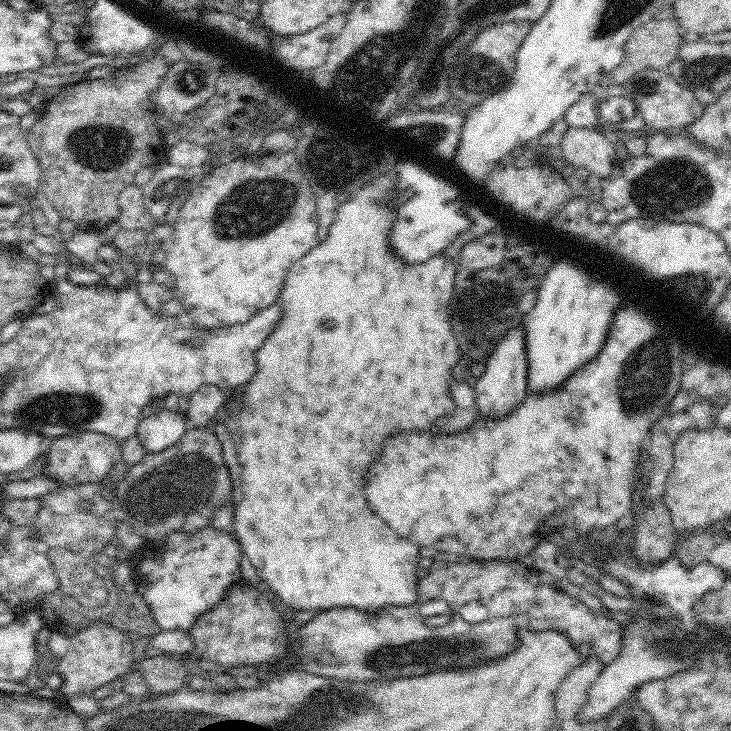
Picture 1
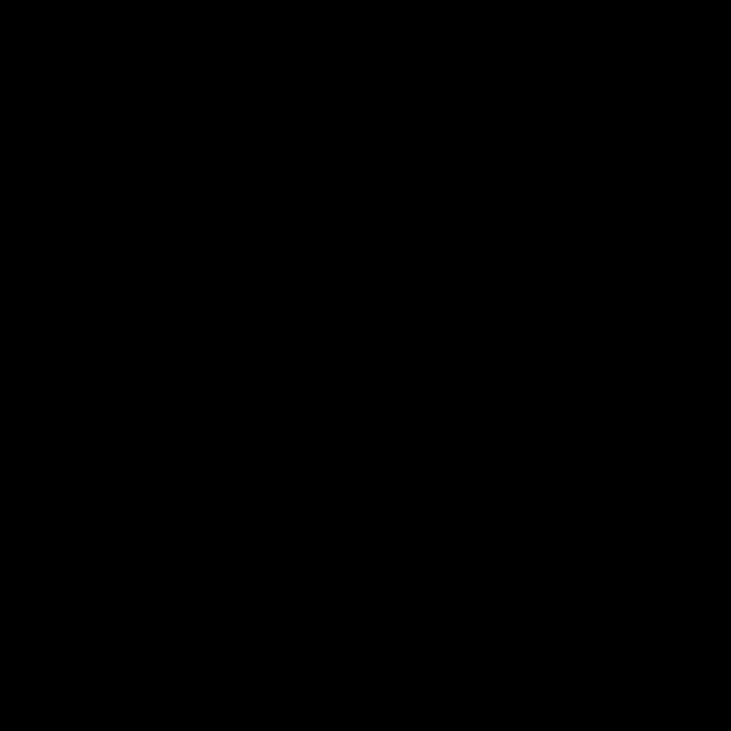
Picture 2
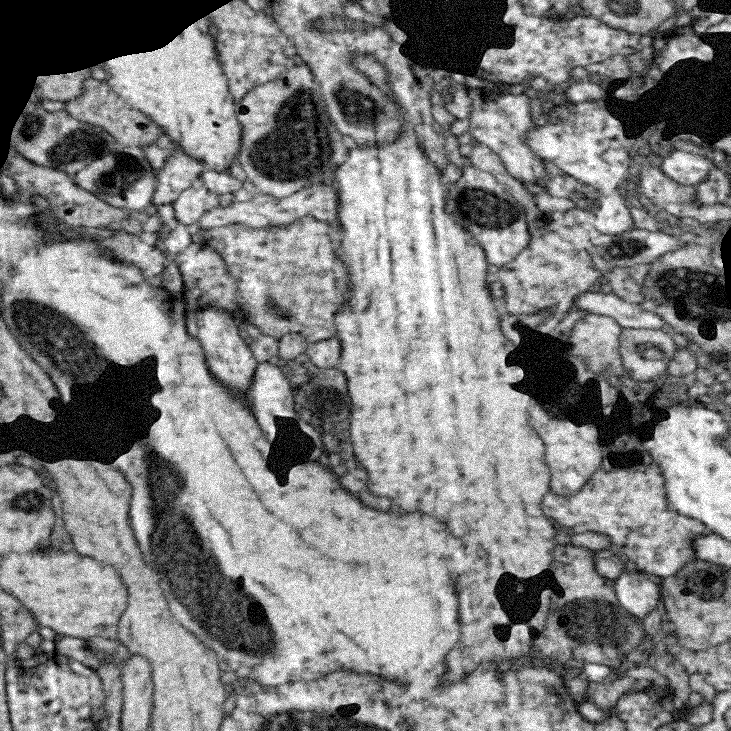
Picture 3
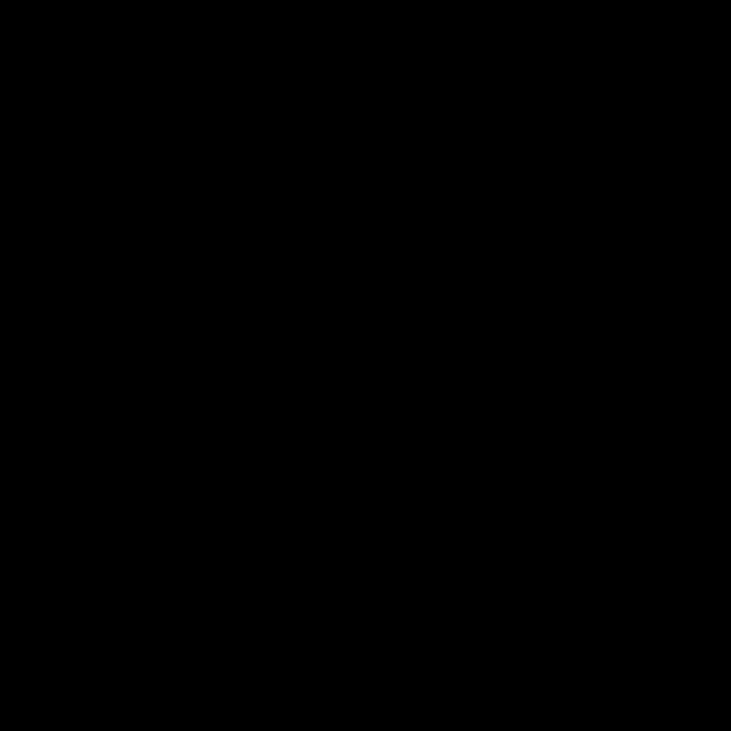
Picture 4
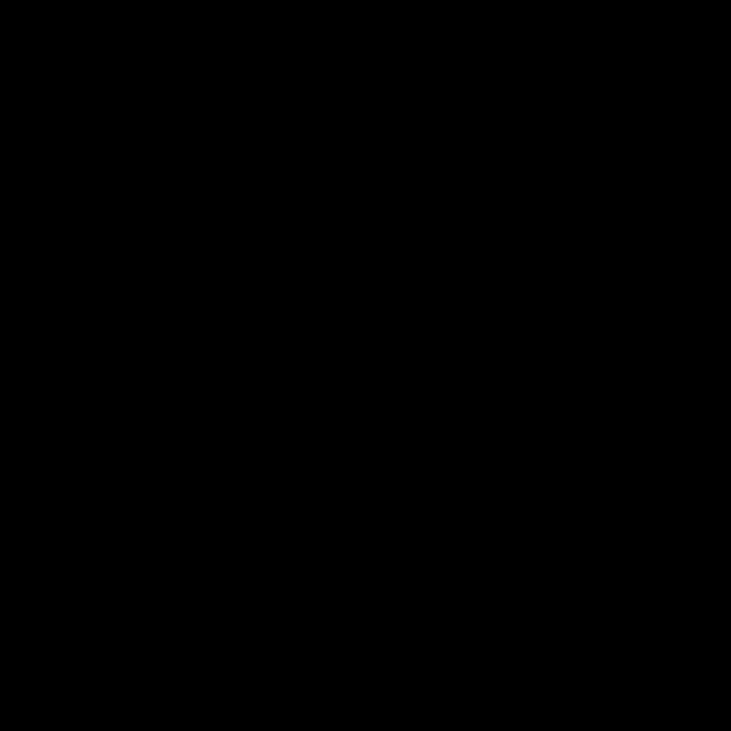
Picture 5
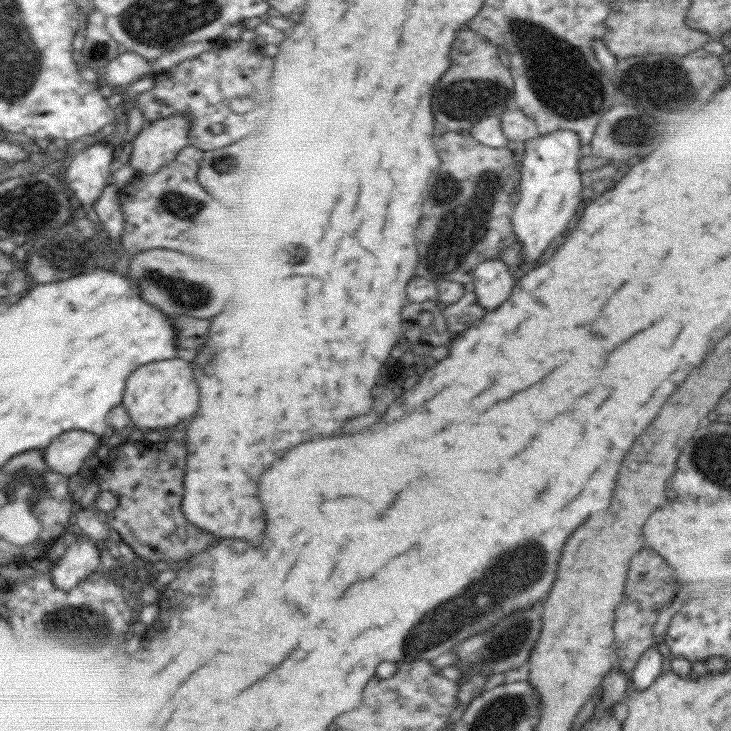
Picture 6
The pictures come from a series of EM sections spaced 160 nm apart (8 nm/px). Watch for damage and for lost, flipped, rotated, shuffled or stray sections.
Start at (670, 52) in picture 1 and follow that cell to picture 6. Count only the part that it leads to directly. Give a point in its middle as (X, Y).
(658, 26)

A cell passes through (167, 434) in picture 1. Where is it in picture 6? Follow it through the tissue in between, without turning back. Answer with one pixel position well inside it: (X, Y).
(77, 565)

